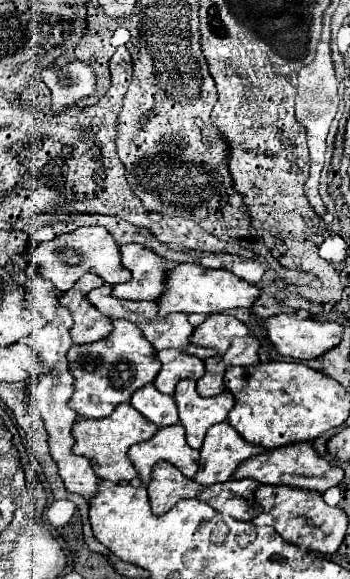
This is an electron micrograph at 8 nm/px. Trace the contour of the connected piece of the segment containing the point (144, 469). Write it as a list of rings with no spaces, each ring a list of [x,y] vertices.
[[[170,425],[170,427],[160,427],[158,433],[142,443],[136,443],[130,447],[128,457],[134,463],[140,481],[144,485],[150,483],[152,477],[152,467],[156,461],[168,461],[180,473],[188,479],[194,479],[198,471],[198,461],[200,455],[198,451],[190,449],[184,439],[184,427],[182,425]]]

